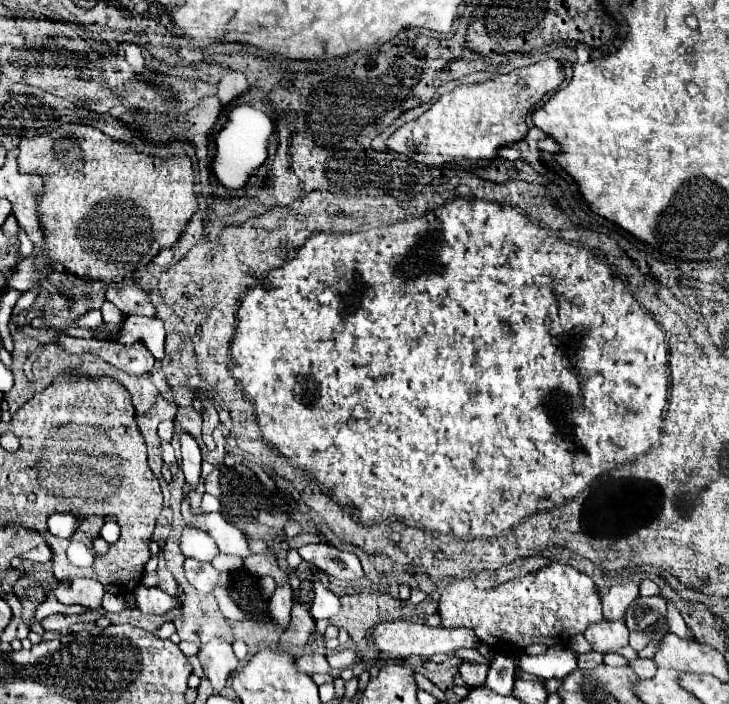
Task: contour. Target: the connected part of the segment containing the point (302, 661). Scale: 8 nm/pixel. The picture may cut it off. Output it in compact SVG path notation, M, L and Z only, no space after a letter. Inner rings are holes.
M310 653L310 655L302 655L296 659L296 665L300 671L304 671L306 675L314 675L314 673L328 673L332 671L326 657L320 653Z

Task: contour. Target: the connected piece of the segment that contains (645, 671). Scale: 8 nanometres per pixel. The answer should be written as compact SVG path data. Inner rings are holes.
M636 657L634 661L628 661L628 665L634 669L638 677L652 677L654 675L654 663L652 659L640 659Z

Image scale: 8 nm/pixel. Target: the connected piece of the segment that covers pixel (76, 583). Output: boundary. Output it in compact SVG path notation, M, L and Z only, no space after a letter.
M70 577L66 581L56 581L50 593L62 603L62 605L84 605L88 609L100 609L104 587L96 579L88 577Z

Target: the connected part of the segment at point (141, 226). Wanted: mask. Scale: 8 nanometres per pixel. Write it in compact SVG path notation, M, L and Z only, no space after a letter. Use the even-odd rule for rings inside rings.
M70 123L46 135L22 139L18 145L18 167L22 173L36 173L44 179L44 193L38 205L44 229L48 263L62 263L66 271L92 281L110 283L124 271L134 271L152 261L164 247L172 247L178 235L198 209L194 193L194 171L188 155L170 159L140 153L134 145L104 135L92 125Z

